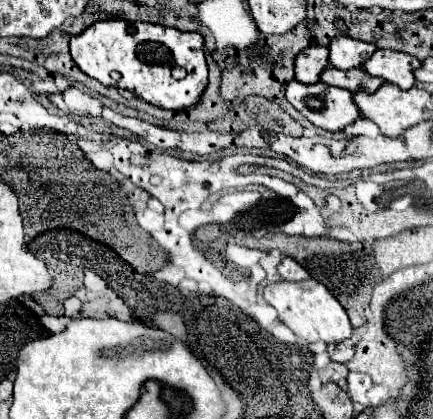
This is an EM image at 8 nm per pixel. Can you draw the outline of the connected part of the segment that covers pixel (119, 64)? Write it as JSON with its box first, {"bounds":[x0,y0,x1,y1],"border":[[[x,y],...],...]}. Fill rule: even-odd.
{"bounds":[70,19,208,111],"border":[[[108,19],[108,21],[96,21],[90,27],[86,27],[82,33],[74,35],[70,39],[70,55],[72,55],[74,63],[86,75],[100,81],[102,85],[128,89],[136,97],[142,97],[144,101],[158,105],[162,109],[182,111],[200,101],[200,95],[208,83],[208,67],[206,67],[202,45],[204,45],[204,39],[200,33],[184,33],[174,27],[162,27],[162,25],[152,25],[152,23],[132,23],[126,19]],[[172,63],[176,63],[188,71],[184,79],[174,79],[170,75]]]}

